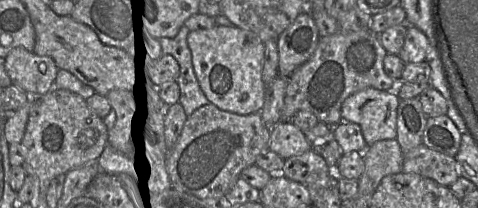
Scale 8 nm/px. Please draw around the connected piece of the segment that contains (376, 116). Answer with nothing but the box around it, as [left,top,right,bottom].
[341,88,399,147]

